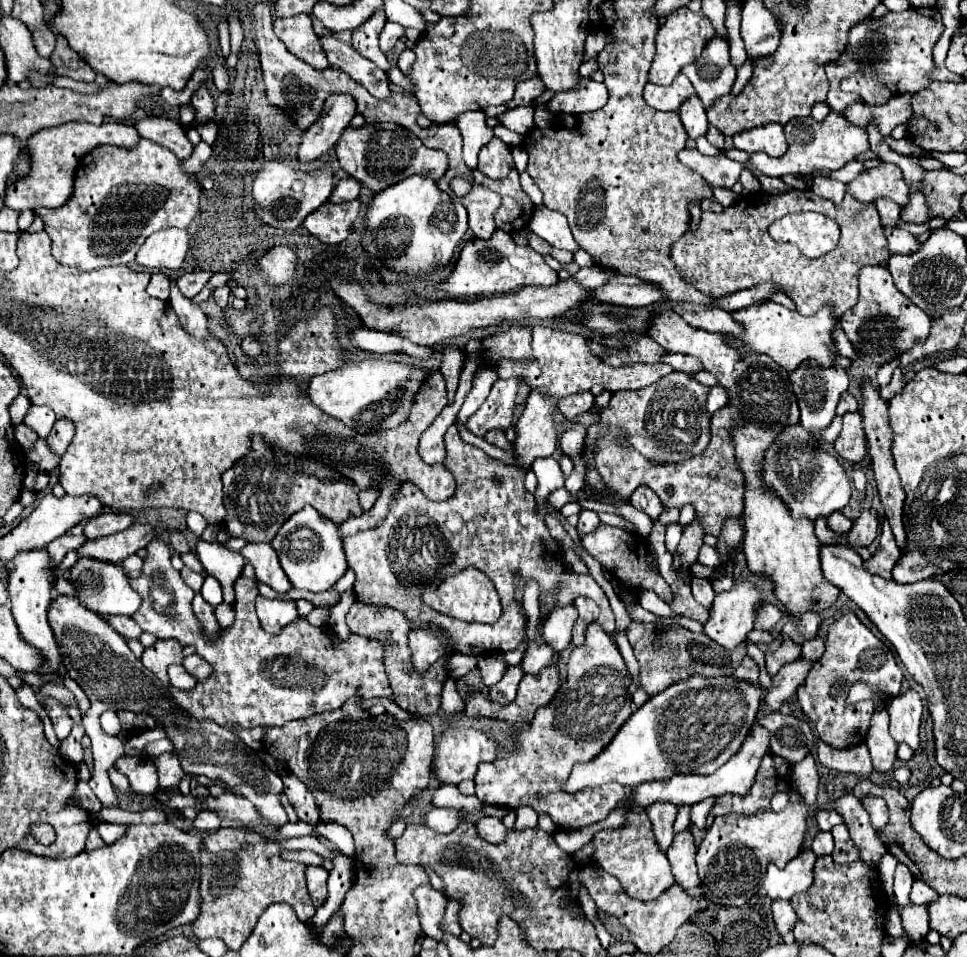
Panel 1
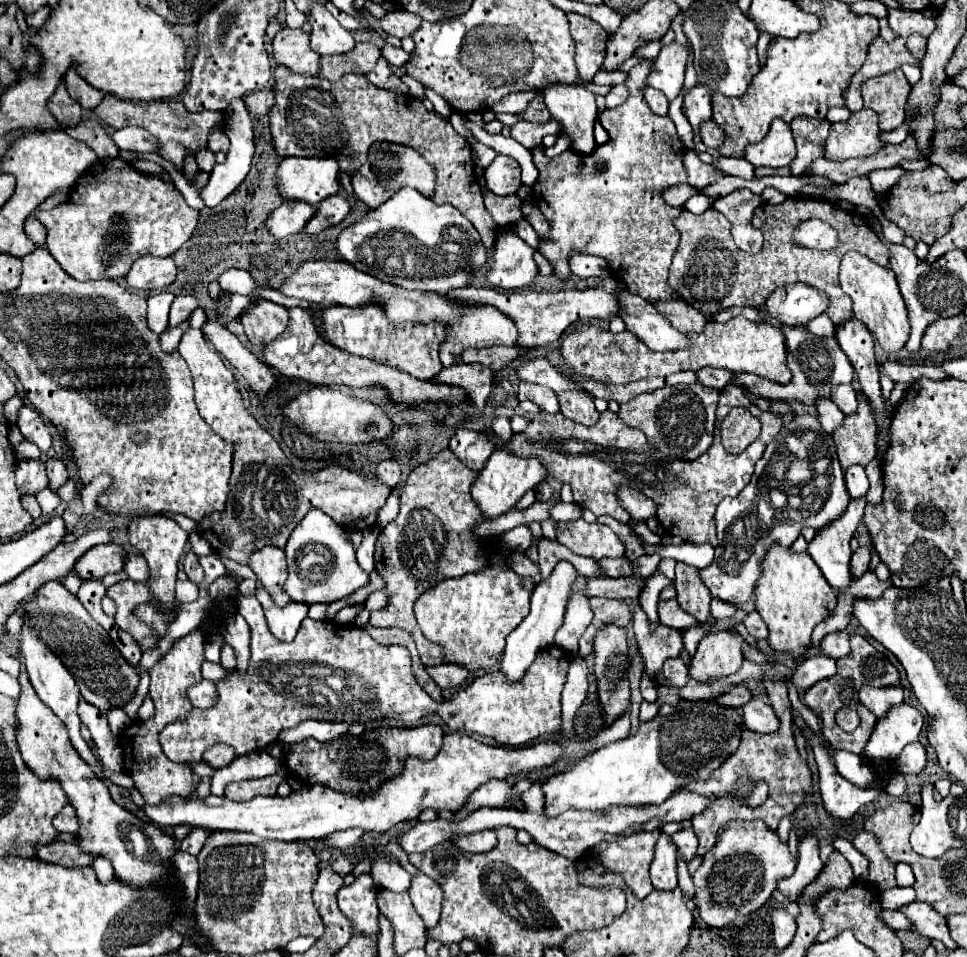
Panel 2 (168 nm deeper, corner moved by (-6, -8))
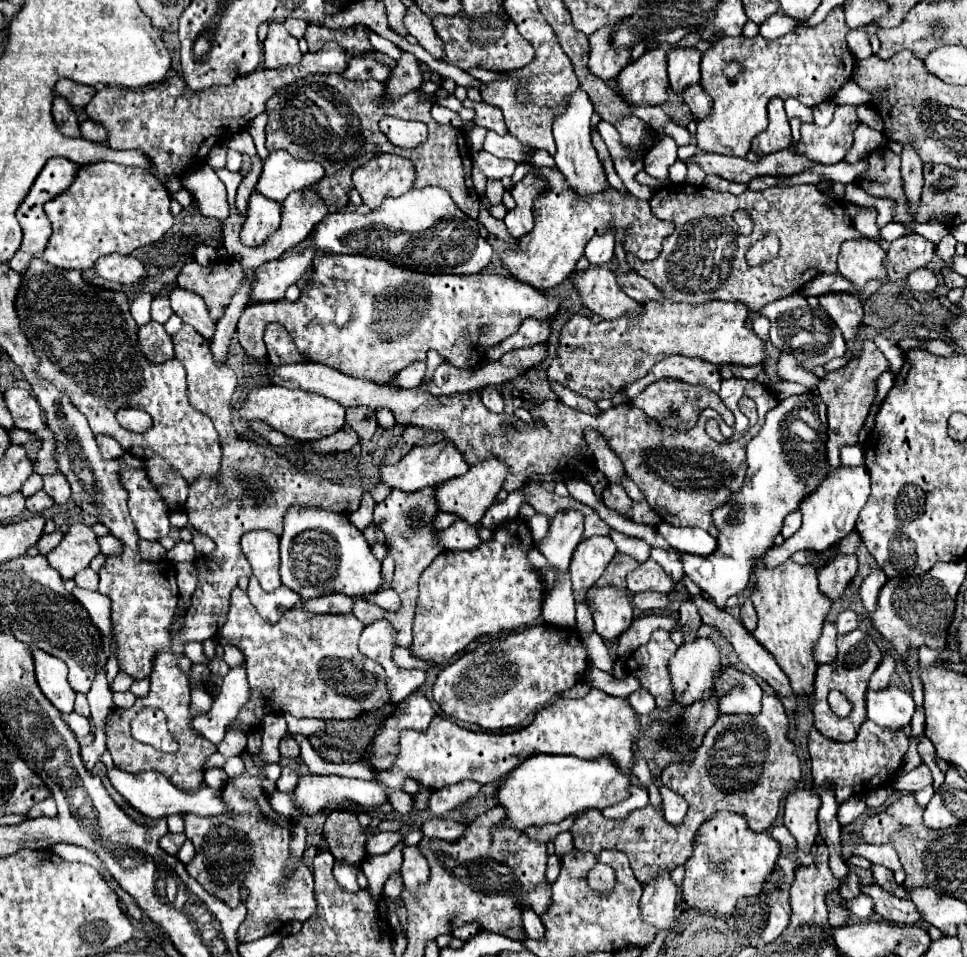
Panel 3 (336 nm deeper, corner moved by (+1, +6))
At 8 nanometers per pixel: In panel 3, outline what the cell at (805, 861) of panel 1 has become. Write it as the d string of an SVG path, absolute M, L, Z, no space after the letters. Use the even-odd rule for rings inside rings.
M810 788L796 790L786 798L786 804L784 804L784 826L796 838L798 848L804 854L810 854L812 846L816 844L818 806L820 806L820 798Z

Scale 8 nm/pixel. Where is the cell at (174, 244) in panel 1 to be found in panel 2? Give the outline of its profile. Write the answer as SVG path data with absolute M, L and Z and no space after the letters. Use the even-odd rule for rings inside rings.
M143 256L133 262L131 270L125 274L125 282L137 290L159 290L169 286L177 276L177 266L171 256L153 258Z

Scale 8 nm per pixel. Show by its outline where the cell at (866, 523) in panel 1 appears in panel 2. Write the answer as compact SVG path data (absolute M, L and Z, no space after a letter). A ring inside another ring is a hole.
M859 548L853 554L853 558L851 558L851 574L855 574L855 578L861 578L861 574L867 572L869 558L871 558L871 554L867 552L867 548Z

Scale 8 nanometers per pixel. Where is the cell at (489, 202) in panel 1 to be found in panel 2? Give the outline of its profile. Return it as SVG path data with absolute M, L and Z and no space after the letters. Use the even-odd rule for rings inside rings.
M283 66L275 68L275 90L277 90L277 94L275 94L275 106L269 112L269 128L271 128L271 136L273 136L273 148L281 158L285 158L285 156L333 158L335 156L341 166L339 172L343 172L351 178L351 174L355 170L359 170L359 166L363 166L363 156L369 152L373 142L381 140L381 142L397 142L401 146L411 146L435 170L437 180L435 180L435 192L433 192L431 200L435 204L455 206L477 228L485 248L495 246L497 226L483 204L483 194L479 190L479 182L477 182L473 168L471 168L471 166L475 166L471 146L465 142L465 138L461 138L453 130L449 120L445 120L443 116L439 116L435 112L429 112L419 98L395 96L395 92L377 88L365 76L357 76L357 74L347 74L339 82L329 82L329 80L321 80L315 76L303 76L303 74L289 72Z

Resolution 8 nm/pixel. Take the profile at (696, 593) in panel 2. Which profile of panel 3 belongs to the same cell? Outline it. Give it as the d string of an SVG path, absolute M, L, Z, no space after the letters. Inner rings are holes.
M684 598L680 602L680 622L684 624L684 642L696 640L696 630L700 628L702 618L700 618L700 612L698 612L694 600Z

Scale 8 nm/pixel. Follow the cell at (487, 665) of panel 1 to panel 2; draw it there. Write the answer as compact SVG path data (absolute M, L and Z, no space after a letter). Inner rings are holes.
M561 560L557 562L555 570L551 572L551 576L547 580L543 580L541 584L535 586L533 594L531 594L531 612L529 616L507 636L507 646L505 646L505 656L499 664L499 670L507 676L509 682L517 682L523 678L525 670L531 666L531 662L535 660L537 652L547 646L553 644L553 638L559 630L559 624L563 624L563 614L567 608L567 600L571 594L571 582L575 582L577 578L577 570L571 562Z

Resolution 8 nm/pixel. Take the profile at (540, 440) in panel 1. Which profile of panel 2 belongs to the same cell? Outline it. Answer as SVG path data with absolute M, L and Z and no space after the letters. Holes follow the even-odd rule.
M495 450L495 454L491 454L491 458L487 460L487 466L479 472L477 480L473 482L471 498L477 504L477 508L481 510L481 516L491 520L491 518L497 518L499 514L505 514L507 510L511 510L515 506L515 502L527 490L533 490L543 480L545 480L545 468L543 468L541 460L537 460L537 458L519 458L511 452Z

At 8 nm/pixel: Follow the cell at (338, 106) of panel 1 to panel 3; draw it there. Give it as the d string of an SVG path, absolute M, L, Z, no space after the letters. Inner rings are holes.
M274 150L264 162L256 192L270 200L282 202L290 192L320 182L320 176L324 176L320 162L298 160L284 150Z

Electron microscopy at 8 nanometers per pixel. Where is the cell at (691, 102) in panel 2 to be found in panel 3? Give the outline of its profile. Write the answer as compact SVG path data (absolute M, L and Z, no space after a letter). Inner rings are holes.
M674 48L668 52L670 88L682 94L686 88L700 82L700 52L694 48Z

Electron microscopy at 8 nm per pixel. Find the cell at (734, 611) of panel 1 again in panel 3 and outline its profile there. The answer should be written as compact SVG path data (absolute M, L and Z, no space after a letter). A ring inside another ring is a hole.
M698 638L690 644L682 644L668 666L676 700L690 706L712 688L714 674L722 666L720 646L712 638Z

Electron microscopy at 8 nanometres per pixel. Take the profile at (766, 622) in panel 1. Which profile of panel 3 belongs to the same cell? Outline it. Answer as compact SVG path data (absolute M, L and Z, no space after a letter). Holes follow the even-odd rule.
M746 600L742 604L742 610L740 610L740 620L744 624L744 628L748 628L748 632L752 632L756 628L756 612L752 608L752 602Z

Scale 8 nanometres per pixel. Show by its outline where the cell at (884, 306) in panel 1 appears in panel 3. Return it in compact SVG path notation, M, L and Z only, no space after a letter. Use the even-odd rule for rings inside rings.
M848 240L840 246L838 272L852 282L856 294L860 294L870 280L888 280L884 256L884 248L874 240Z

